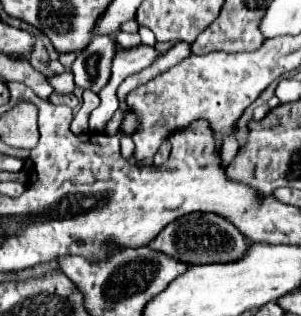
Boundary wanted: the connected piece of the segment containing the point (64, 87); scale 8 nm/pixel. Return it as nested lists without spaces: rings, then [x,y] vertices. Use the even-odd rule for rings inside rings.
[[[64,71],[64,73],[56,75],[56,77],[50,77],[50,83],[52,83],[54,91],[58,91],[58,93],[72,93],[74,87],[76,87],[72,71]]]

